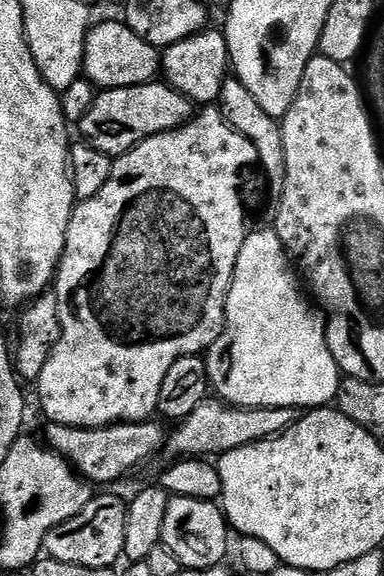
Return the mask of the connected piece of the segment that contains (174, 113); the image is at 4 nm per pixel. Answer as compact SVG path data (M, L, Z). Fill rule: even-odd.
M154 79L147 85L98 92L90 110L82 117L79 130L88 145L116 159L155 135L183 127L194 116L195 106L192 101L188 101L167 83Z

